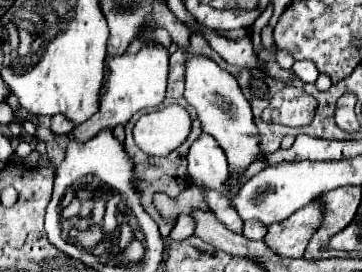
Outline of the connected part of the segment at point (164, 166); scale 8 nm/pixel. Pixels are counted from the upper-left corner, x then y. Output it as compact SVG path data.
M139 113L133 115L131 121L125 125L125 133L127 133L125 151L127 151L129 159L133 159L133 163L135 163L135 177L137 177L137 181L139 181L139 183L137 183L137 193L139 193L139 197L141 197L141 205L143 205L145 211L155 219L155 223L159 223L161 235L167 237L167 235L171 233L171 229L173 229L173 221L163 219L163 217L155 211L155 207L153 207L153 193L155 193L155 191L163 191L163 193L167 193L169 197L177 197L177 193L183 189L183 181L179 181L179 179L183 179L185 173L187 173L187 161L185 161L185 159L179 159L179 151L173 151L169 157L151 157L151 155L143 153L143 151L135 145L133 135L131 135L133 125L135 125L137 119L139 119Z

